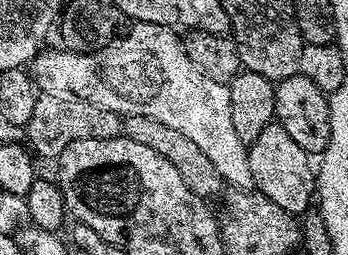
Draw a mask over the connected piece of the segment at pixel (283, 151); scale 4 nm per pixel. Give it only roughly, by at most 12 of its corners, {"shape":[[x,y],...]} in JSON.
{"shape":[[273,123],[247,146],[253,186],[303,215],[317,197],[312,158]]}

